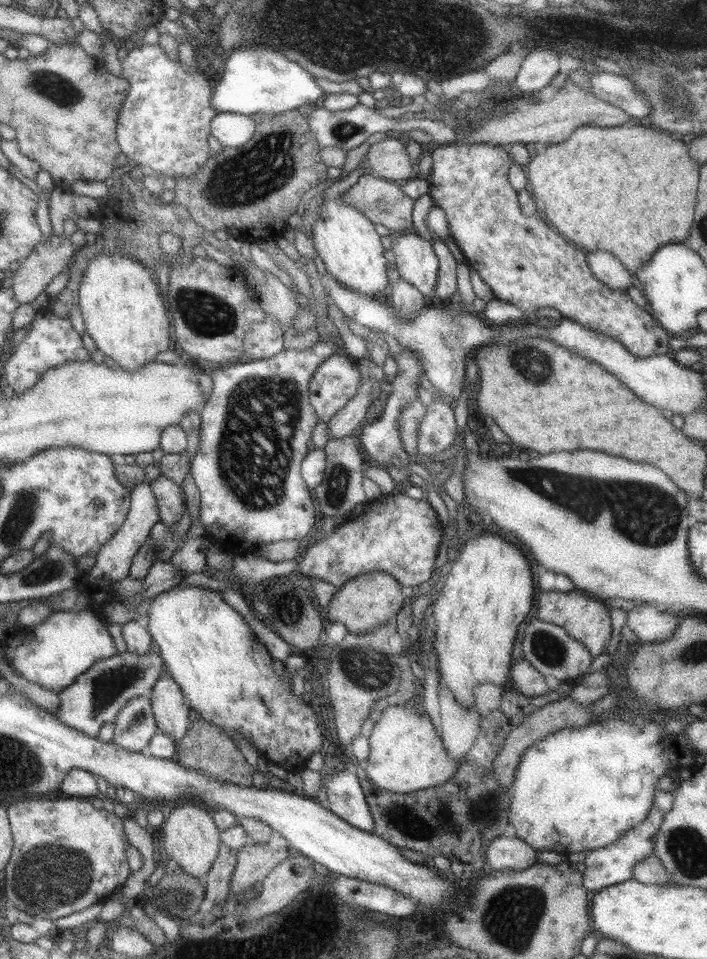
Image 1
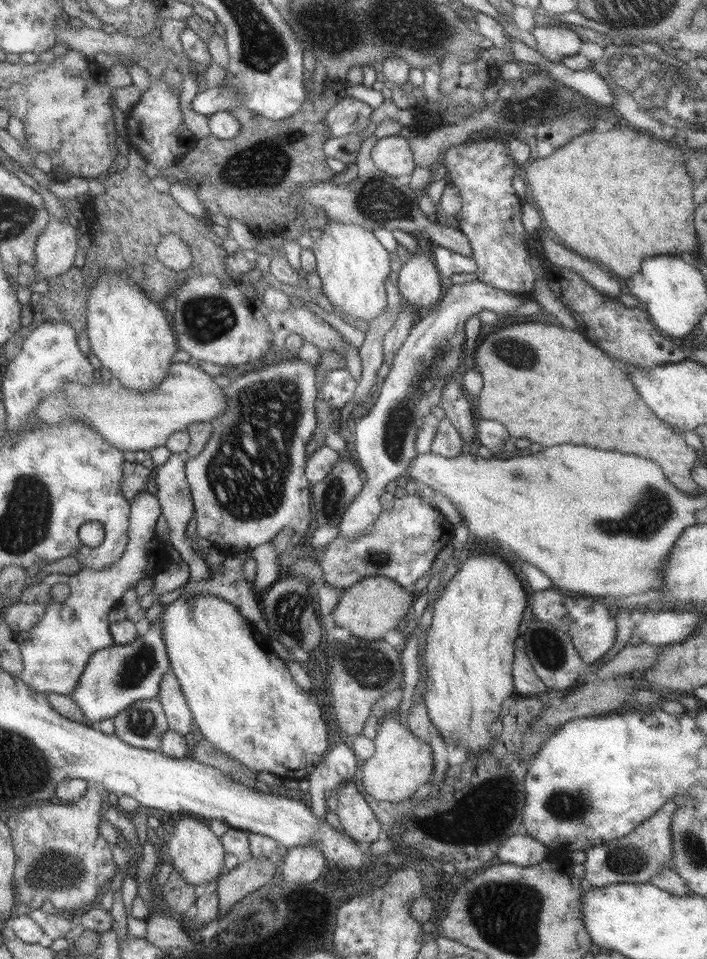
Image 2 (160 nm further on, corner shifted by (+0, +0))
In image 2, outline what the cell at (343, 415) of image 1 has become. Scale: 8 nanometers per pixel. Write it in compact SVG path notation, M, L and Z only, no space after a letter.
M387 280L384 284L386 292L387 306L377 319L370 320L368 328L364 332L364 339L361 346L357 350L360 358L362 371L361 376L356 384L353 399L347 404L346 409L341 412L346 418L350 415L348 412L360 401L369 396L369 390L375 381L375 372L382 363L382 342L385 333L393 326L400 308L403 305L401 296L397 287Z

